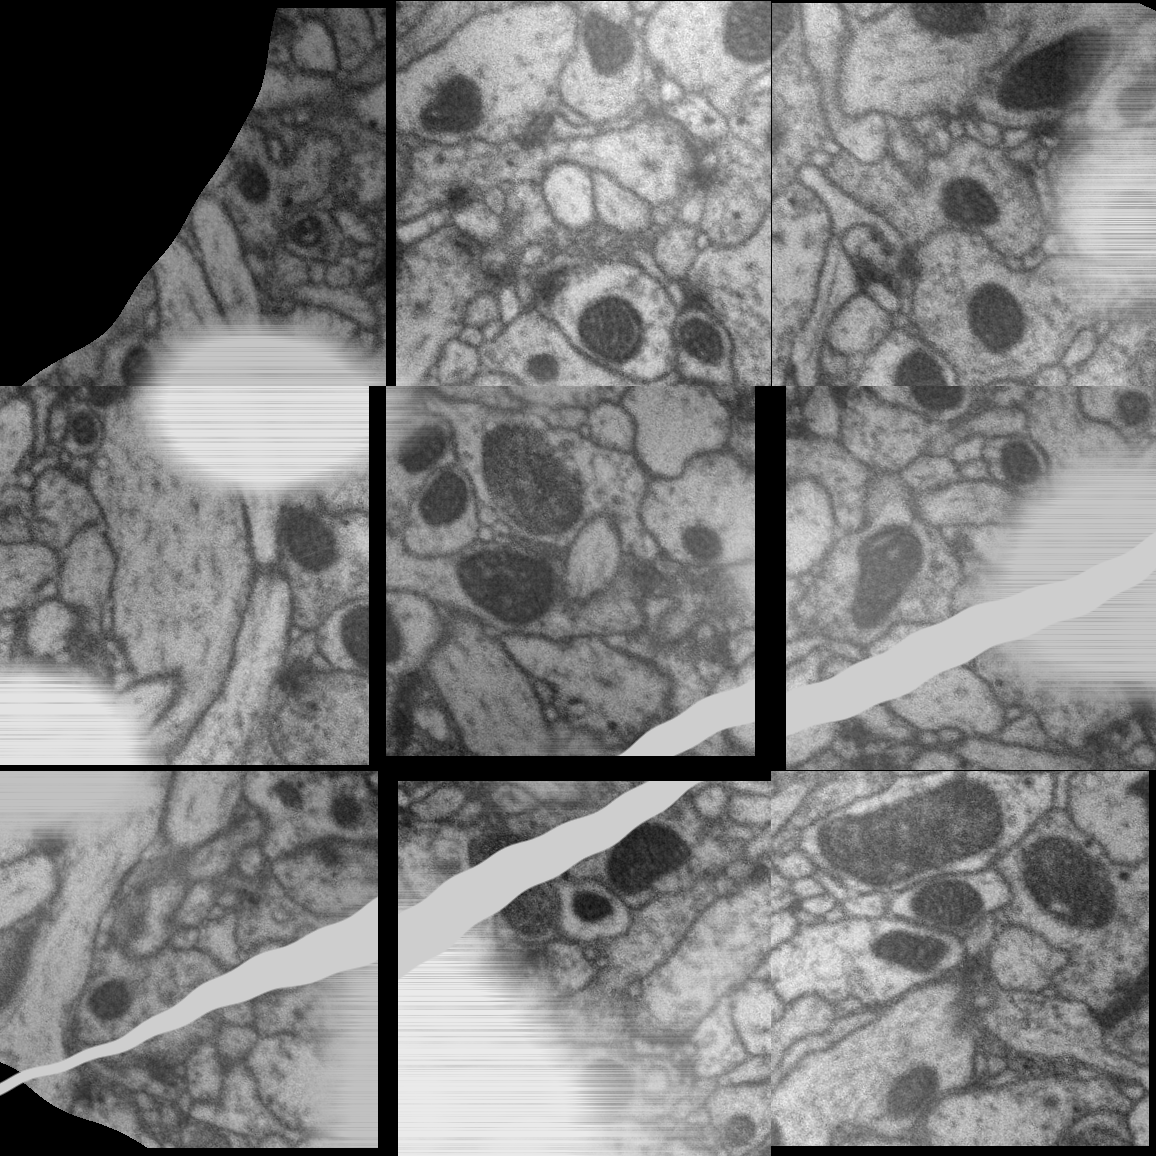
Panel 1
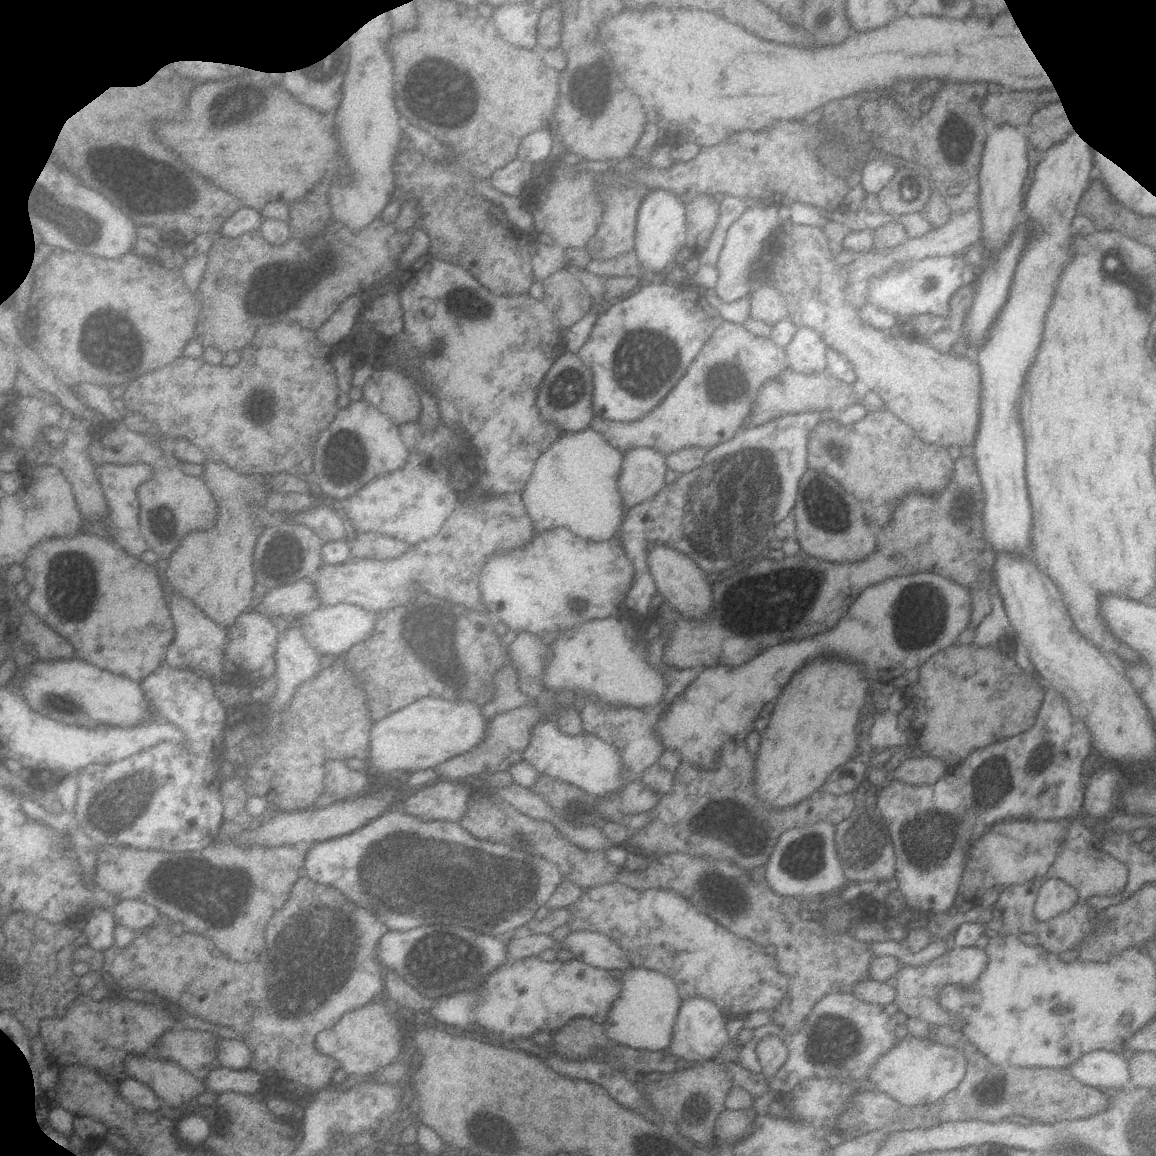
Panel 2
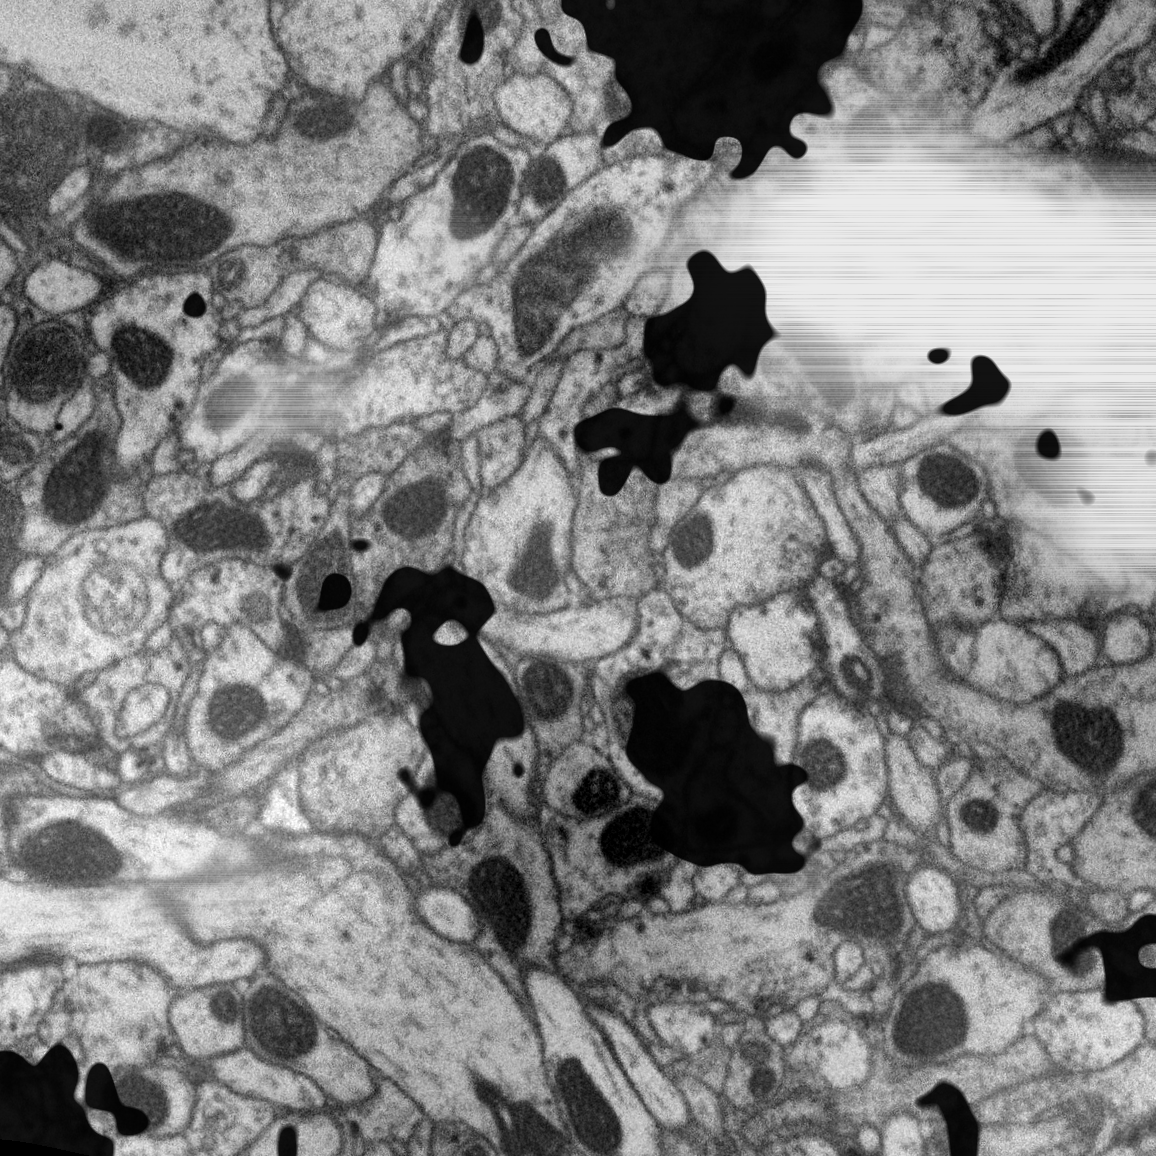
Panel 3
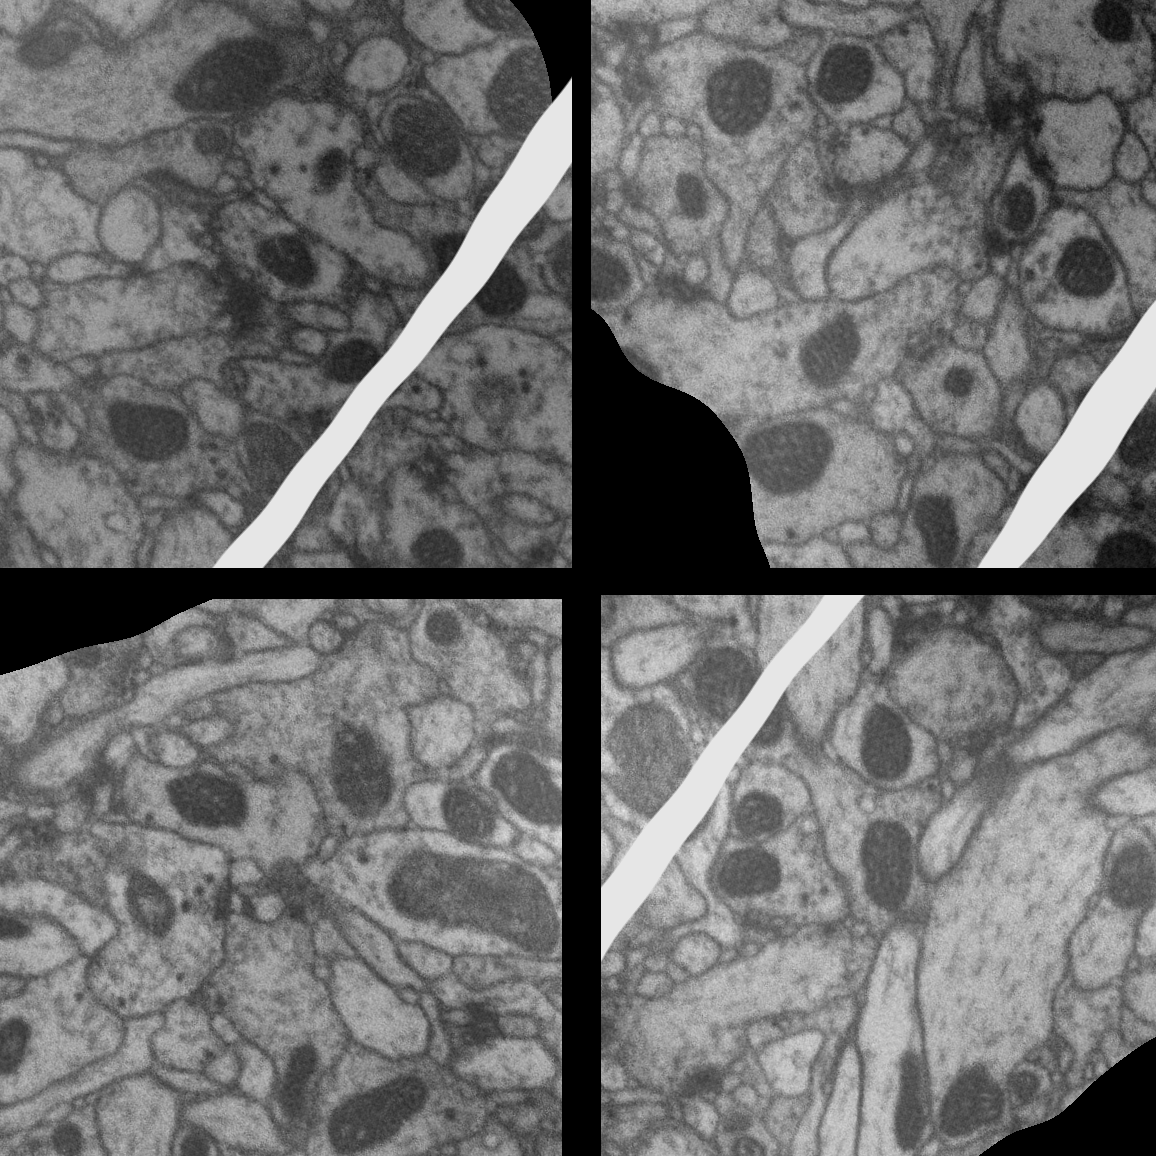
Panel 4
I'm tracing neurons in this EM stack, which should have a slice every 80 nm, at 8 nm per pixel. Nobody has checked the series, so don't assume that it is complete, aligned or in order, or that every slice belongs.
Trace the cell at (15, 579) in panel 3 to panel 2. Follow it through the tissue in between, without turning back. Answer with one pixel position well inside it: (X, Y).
(1106, 1069)

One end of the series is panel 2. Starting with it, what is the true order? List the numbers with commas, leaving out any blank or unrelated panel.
2, 1, 4, 3

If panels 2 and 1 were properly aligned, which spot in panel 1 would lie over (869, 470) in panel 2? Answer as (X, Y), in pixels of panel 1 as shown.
(392, 478)

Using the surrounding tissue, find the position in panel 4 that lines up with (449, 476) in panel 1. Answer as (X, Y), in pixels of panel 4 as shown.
(745, 833)

